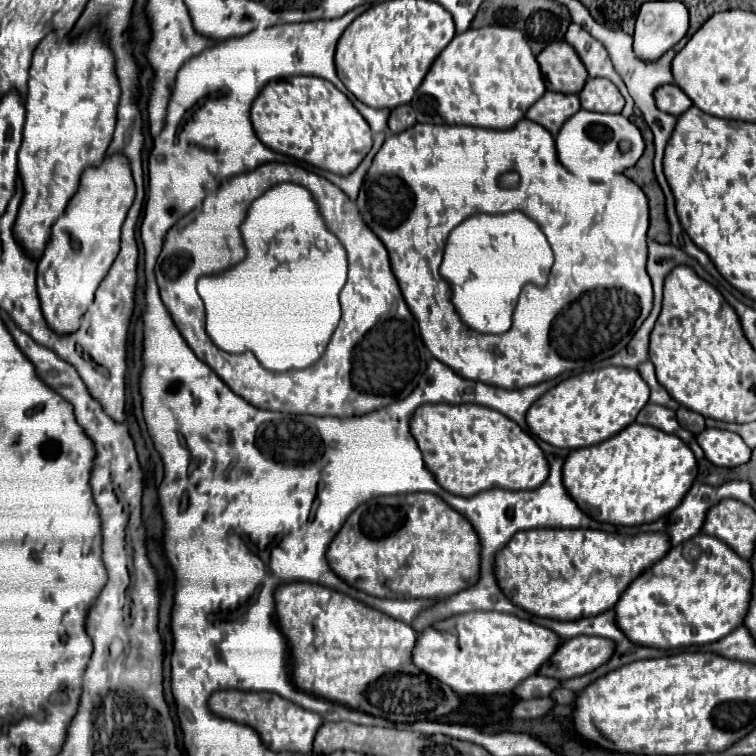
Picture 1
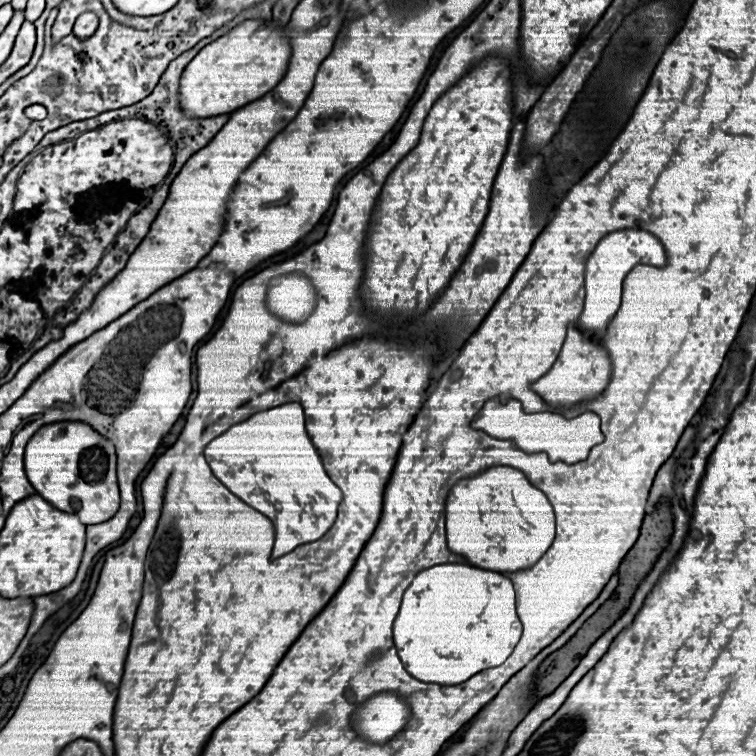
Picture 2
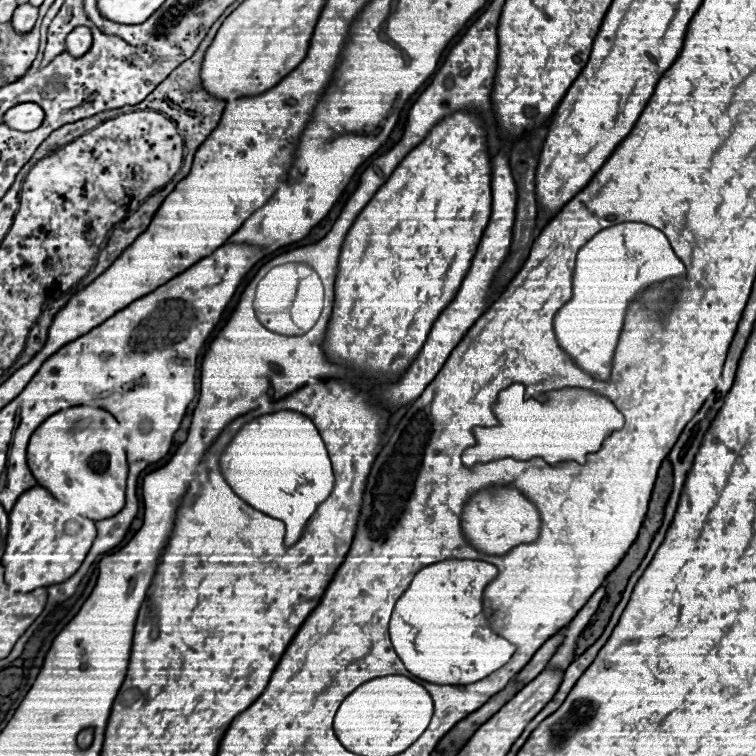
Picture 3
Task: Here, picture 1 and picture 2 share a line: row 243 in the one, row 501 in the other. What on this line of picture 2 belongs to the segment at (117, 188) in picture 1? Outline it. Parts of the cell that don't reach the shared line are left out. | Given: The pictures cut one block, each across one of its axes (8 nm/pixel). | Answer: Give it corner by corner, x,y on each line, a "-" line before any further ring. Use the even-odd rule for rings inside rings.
64,420
42,426
26,444
24,468
30,484
44,500
58,510
76,514
82,524
110,520
120,506
114,444
84,422

